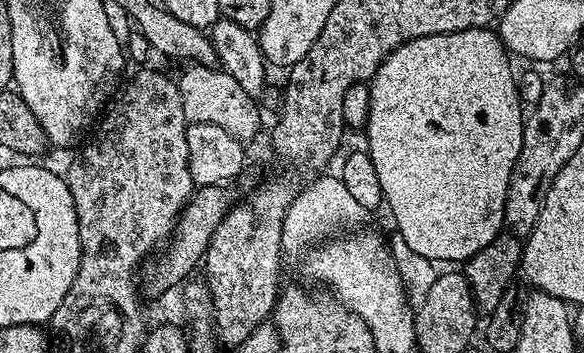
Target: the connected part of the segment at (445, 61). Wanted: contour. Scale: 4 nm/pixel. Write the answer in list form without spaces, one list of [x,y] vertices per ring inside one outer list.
[[[490,27],[470,28],[449,34],[433,34],[405,42],[397,50],[388,54],[375,77],[369,82],[371,93],[369,94],[369,118],[365,129],[365,135],[367,135],[365,151],[371,156],[374,169],[377,170],[385,208],[391,211],[391,216],[395,219],[394,227],[401,234],[401,238],[405,238],[405,242],[409,242],[409,247],[417,250],[417,254],[433,262],[440,262],[439,260],[465,262],[470,256],[477,254],[477,250],[489,246],[489,242],[493,242],[493,238],[500,235],[504,227],[505,198],[509,190],[509,178],[517,162],[517,154],[521,154],[525,119],[525,105],[519,98],[517,76],[514,71],[511,73],[510,62],[512,63],[507,49],[503,47],[502,40]]]

